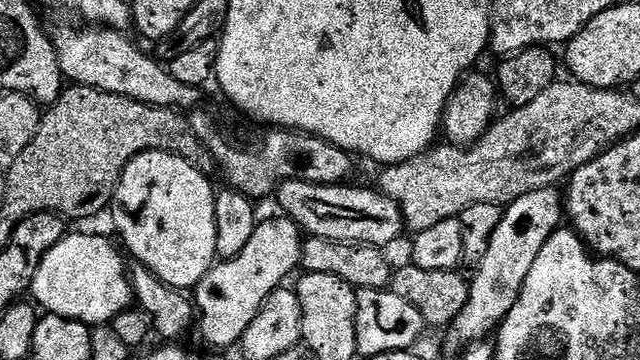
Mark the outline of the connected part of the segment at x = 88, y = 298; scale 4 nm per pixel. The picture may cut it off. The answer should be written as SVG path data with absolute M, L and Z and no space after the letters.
M65 234L42 258L32 279L31 299L53 316L81 320L89 326L111 322L134 304L130 272L117 248L104 236Z

